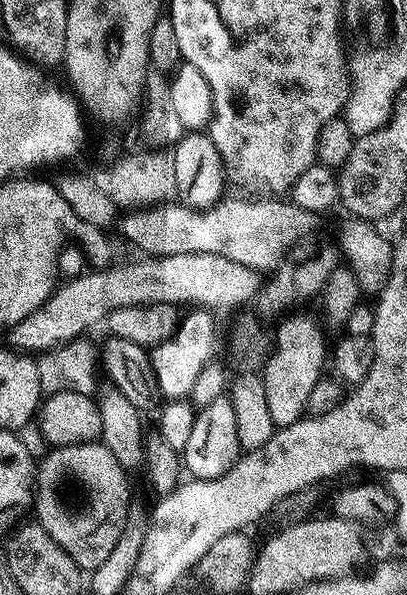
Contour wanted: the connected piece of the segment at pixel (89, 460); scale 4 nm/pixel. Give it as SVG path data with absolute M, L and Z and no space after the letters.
M91 443L89 445L60 445L49 450L43 461L39 460L36 465L36 488L34 490L34 499L32 502L33 512L38 512L36 517L37 524L44 527L44 531L48 531L48 535L52 535L52 539L56 539L56 543L60 543L60 547L64 547L64 551L68 551L68 555L72 555L72 559L83 571L93 571L105 562L112 549L116 547L117 539L120 537L120 531L124 527L125 516L128 515L128 507L132 498L130 492L130 481L126 478L127 470L116 459L116 455L112 455L112 451L108 451L108 447L101 443Z

